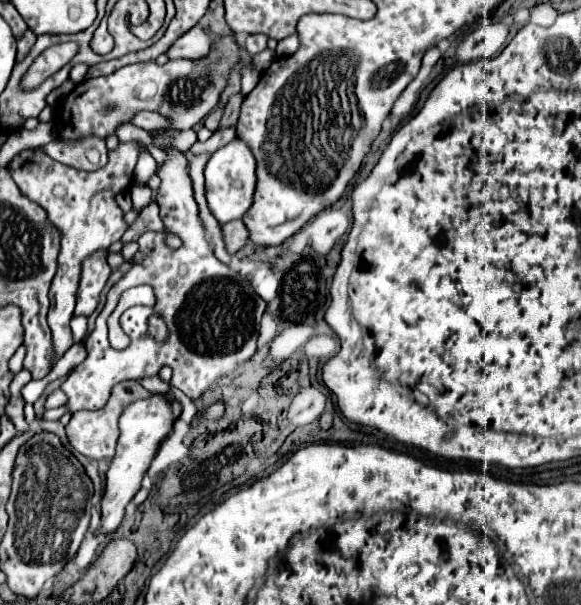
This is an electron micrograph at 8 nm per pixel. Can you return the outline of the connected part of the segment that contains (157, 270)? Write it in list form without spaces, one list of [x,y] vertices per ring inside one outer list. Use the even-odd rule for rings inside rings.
[[[159,147],[163,153],[167,153],[167,159],[163,161],[163,165],[159,167],[159,179],[161,185],[155,191],[153,201],[159,205],[161,217],[165,217],[165,227],[179,235],[183,239],[183,247],[179,251],[171,251],[167,249],[167,245],[163,243],[163,235],[161,233],[143,233],[137,243],[139,243],[139,251],[133,255],[131,259],[131,269],[109,289],[107,293],[107,301],[105,307],[101,309],[97,321],[95,321],[95,329],[93,333],[87,337],[85,347],[89,351],[87,359],[77,365],[67,381],[61,385],[61,391],[67,395],[67,413],[77,413],[77,411],[95,411],[101,409],[107,399],[111,389],[115,387],[115,383],[127,381],[127,379],[143,379],[143,377],[151,377],[157,375],[157,371],[163,365],[169,365],[175,373],[175,387],[181,389],[187,397],[195,399],[201,397],[205,391],[217,387],[217,379],[229,371],[235,371],[237,365],[241,365],[245,359],[251,359],[253,353],[257,351],[257,337],[259,337],[259,321],[261,315],[265,311],[265,301],[253,291],[251,283],[247,279],[243,279],[239,273],[235,273],[231,267],[227,267],[225,263],[221,263],[211,251],[209,245],[205,241],[205,229],[199,221],[199,209],[197,203],[193,199],[193,185],[191,185],[191,177],[187,173],[187,157],[183,151],[175,149],[175,147]],[[135,285],[151,285],[157,297],[157,307],[153,309],[153,313],[163,313],[167,325],[169,325],[169,339],[165,343],[155,343],[151,337],[139,337],[139,339],[131,339],[131,345],[123,351],[117,351],[109,345],[107,339],[107,317],[111,315],[111,311],[115,309],[121,293],[125,289],[131,289]]]

